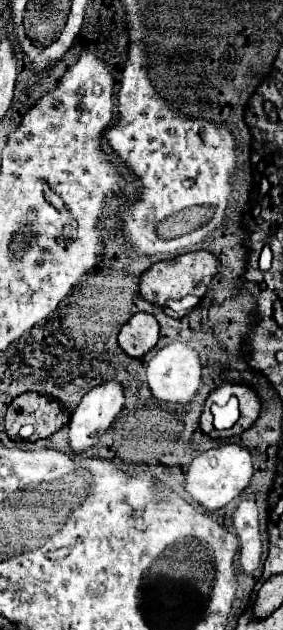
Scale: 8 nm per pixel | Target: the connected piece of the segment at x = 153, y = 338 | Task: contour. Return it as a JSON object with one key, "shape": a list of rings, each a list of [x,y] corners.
{"shape":[[[137,312],[119,332],[119,346],[133,358],[145,356],[159,340],[159,322],[153,314]]]}

